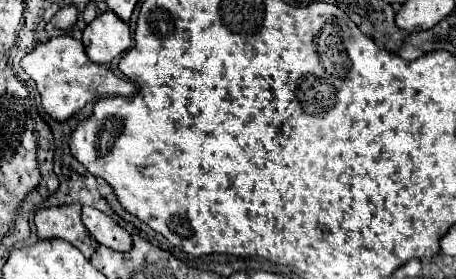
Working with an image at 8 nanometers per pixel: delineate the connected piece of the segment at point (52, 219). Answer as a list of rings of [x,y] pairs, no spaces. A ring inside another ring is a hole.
[[[67,204],[57,208],[43,208],[35,214],[35,226],[39,240],[51,240],[61,238],[71,242],[75,248],[83,252],[85,258],[91,258],[97,250],[95,238],[89,236],[81,222],[81,206],[79,204]]]

